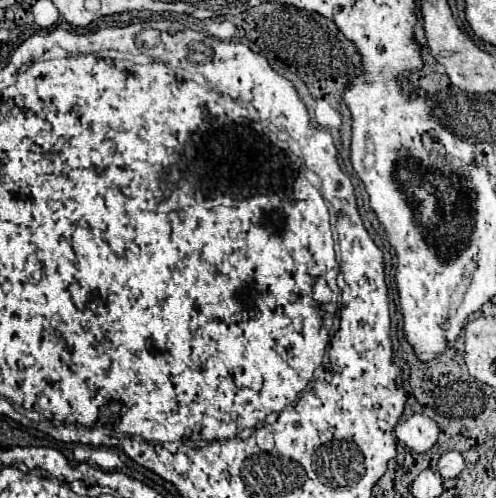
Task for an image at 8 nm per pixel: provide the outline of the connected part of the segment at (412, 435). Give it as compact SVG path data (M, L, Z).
M412 414L408 420L400 422L394 432L396 438L410 450L428 452L440 436L440 426L424 414Z

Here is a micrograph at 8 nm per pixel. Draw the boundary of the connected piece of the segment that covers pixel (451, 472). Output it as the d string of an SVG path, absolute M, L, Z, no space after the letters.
M454 450L444 452L438 460L438 472L442 478L456 478L464 468L466 468L466 464L464 464L462 454L454 452Z

